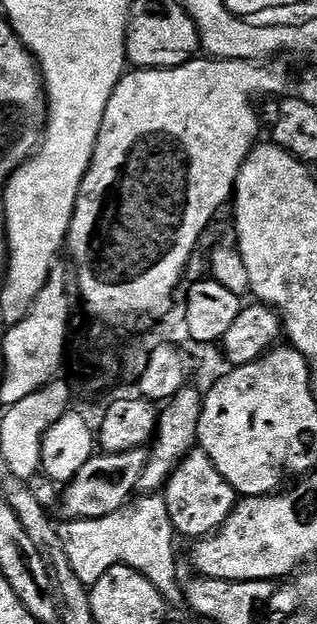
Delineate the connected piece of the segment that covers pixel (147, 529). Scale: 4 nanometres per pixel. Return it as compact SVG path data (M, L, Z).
M138 496L132 503L106 517L86 521L69 519L64 522L66 525L58 524L56 528L60 542L63 543L72 570L85 586L91 587L103 579L111 567L132 565L144 577L151 579L151 583L155 583L158 591L170 602L180 602L183 581L177 578L177 549L173 546L175 530L171 515L167 511L164 496L147 496L151 497Z

